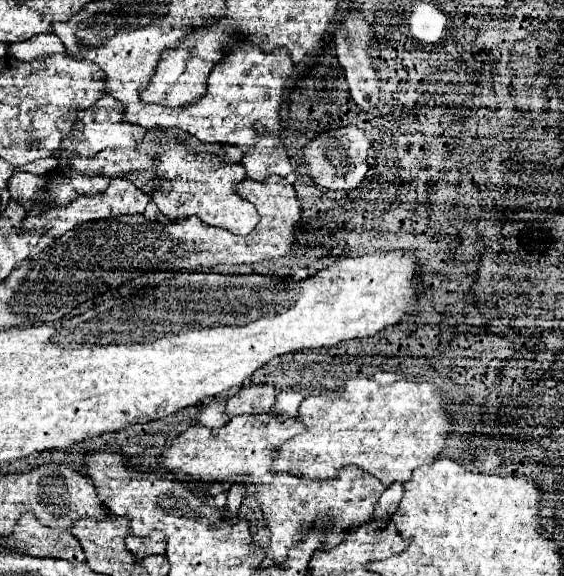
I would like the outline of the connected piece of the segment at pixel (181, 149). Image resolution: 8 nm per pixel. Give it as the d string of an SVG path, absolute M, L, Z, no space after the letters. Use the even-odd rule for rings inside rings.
M151 129L143 141L139 141L139 149L143 149L149 155L157 157L157 165L153 169L147 169L143 173L131 173L129 181L133 181L137 187L149 185L153 189L151 197L157 205L159 213L177 219L177 217L189 217L197 215L203 223L215 225L221 229L227 229L235 235L247 235L255 229L259 223L257 209L247 201L241 199L235 193L235 185L245 179L245 169L241 163L237 165L223 165L219 157L213 157L211 153L199 153L197 149L191 149L189 145L175 145L169 151L161 151L161 147L167 143L161 129ZM153 177L165 177L173 183L171 191L157 191L153 185Z

